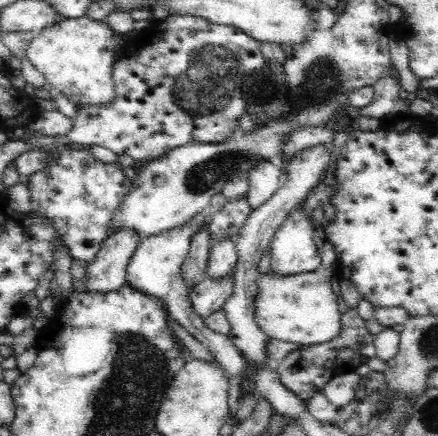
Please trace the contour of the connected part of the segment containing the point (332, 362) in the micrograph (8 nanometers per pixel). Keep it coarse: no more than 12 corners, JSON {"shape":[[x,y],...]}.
{"shape":[[357,308],[326,343],[291,351],[275,369],[295,396],[376,357]]}

